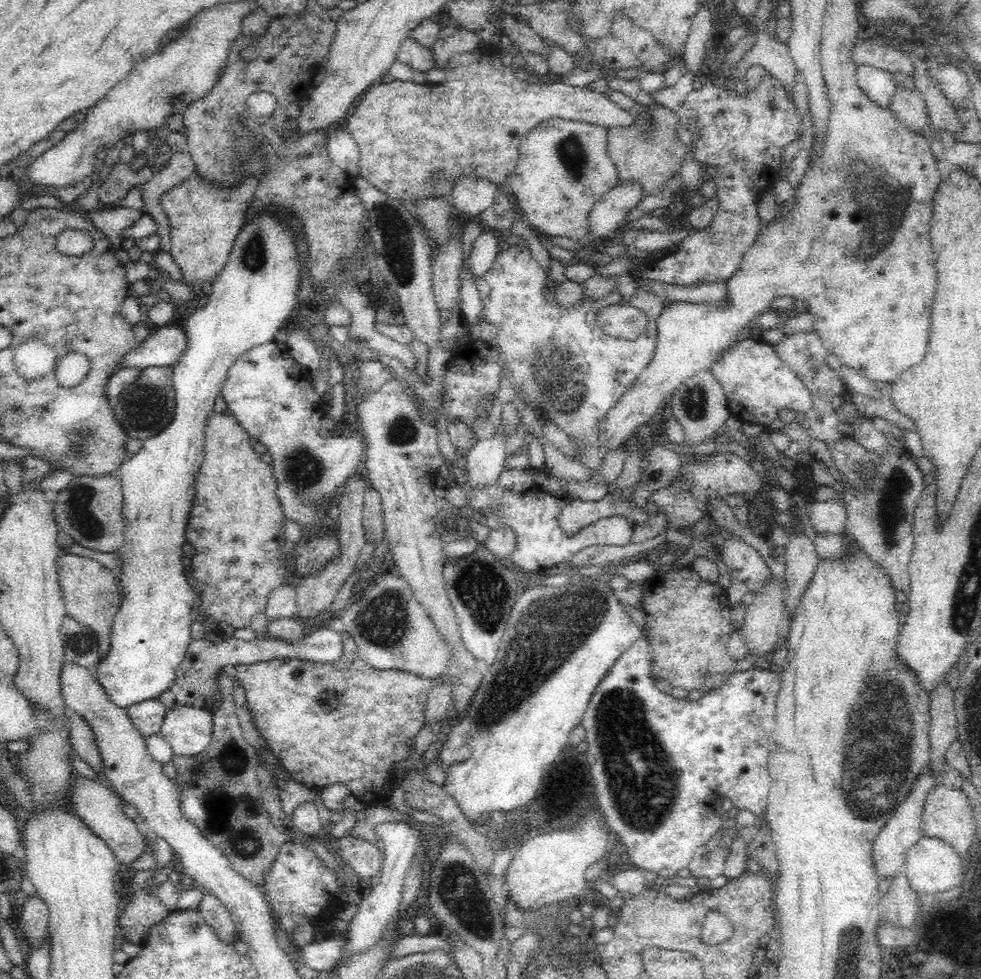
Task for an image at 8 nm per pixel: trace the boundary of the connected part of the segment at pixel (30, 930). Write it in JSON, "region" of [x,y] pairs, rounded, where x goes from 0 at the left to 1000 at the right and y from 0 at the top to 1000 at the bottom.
{"region":[[[29,913],[22,924],[22,936],[20,936],[19,947],[27,955],[32,970],[41,968],[47,960],[50,960],[48,950],[49,938],[47,922],[43,920],[39,913]]]}

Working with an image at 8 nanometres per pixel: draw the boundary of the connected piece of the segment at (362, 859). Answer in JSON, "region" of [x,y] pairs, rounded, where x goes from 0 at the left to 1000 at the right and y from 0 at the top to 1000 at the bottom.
{"region":[[[348,855],[341,860],[341,872],[348,884],[354,884],[367,898],[379,898],[389,888],[390,874],[387,866],[367,856]]]}

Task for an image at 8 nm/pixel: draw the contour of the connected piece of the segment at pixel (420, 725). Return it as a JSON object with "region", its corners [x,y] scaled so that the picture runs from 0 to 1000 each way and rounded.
{"region":[[[352,644],[349,649],[349,670],[343,674],[343,676],[322,676],[322,675],[310,675],[303,672],[282,672],[274,675],[260,676],[256,679],[250,679],[243,677],[236,681],[232,686],[236,693],[241,693],[245,697],[245,701],[249,703],[251,708],[251,719],[258,729],[258,733],[261,733],[260,744],[262,748],[266,750],[269,761],[276,766],[278,772],[290,783],[290,787],[294,789],[296,795],[313,803],[316,806],[326,807],[328,804],[347,800],[355,804],[356,809],[361,814],[372,821],[372,824],[391,823],[396,819],[394,807],[399,806],[399,801],[404,796],[402,789],[400,788],[400,780],[402,778],[408,778],[416,774],[423,768],[422,761],[417,763],[414,758],[422,755],[424,750],[428,748],[433,742],[433,725],[435,722],[435,711],[440,701],[449,699],[451,692],[428,693],[428,691],[417,687],[411,684],[387,684],[377,680],[372,674],[369,674],[366,669],[362,654],[358,651],[358,648]]]}

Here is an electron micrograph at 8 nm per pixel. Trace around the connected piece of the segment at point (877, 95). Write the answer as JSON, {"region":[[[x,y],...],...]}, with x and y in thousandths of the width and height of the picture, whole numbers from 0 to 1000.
{"region":[[[881,65],[873,67],[872,73],[877,92],[897,110],[906,108],[913,92],[910,76]]]}

